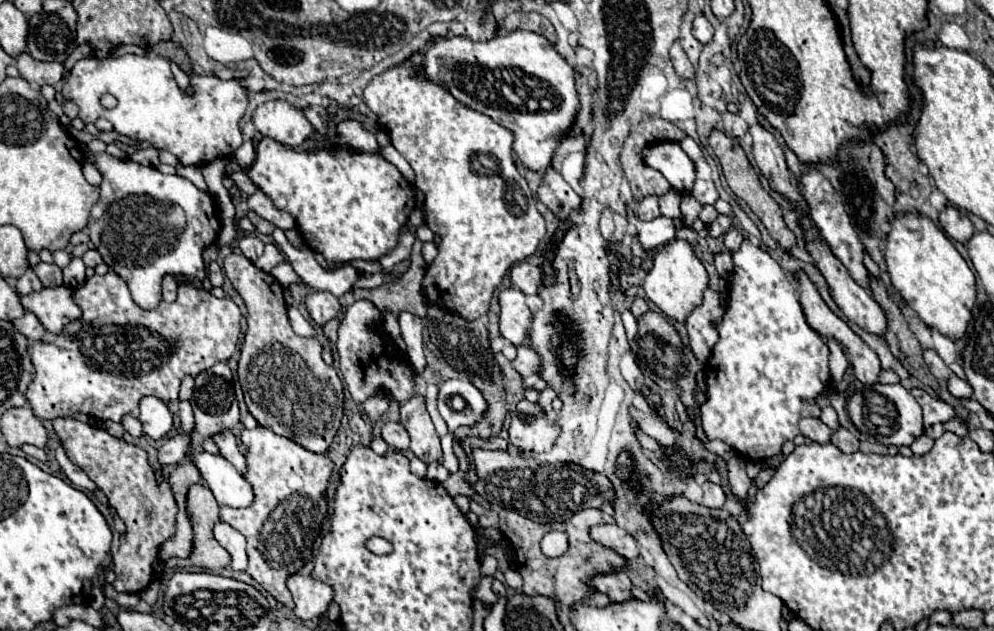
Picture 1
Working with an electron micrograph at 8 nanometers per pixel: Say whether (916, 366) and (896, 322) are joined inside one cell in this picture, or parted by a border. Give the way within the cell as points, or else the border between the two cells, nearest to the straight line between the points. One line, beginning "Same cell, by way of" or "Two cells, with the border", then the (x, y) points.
Same cell, by way of (905, 345)

